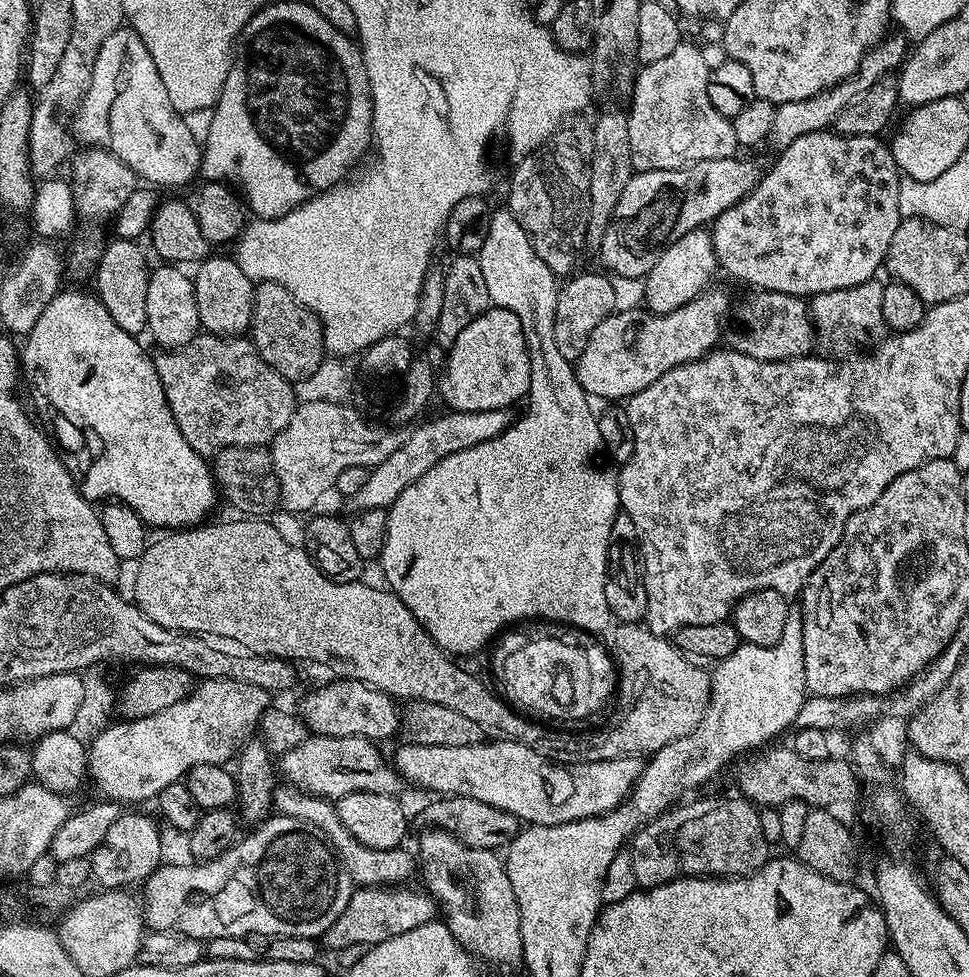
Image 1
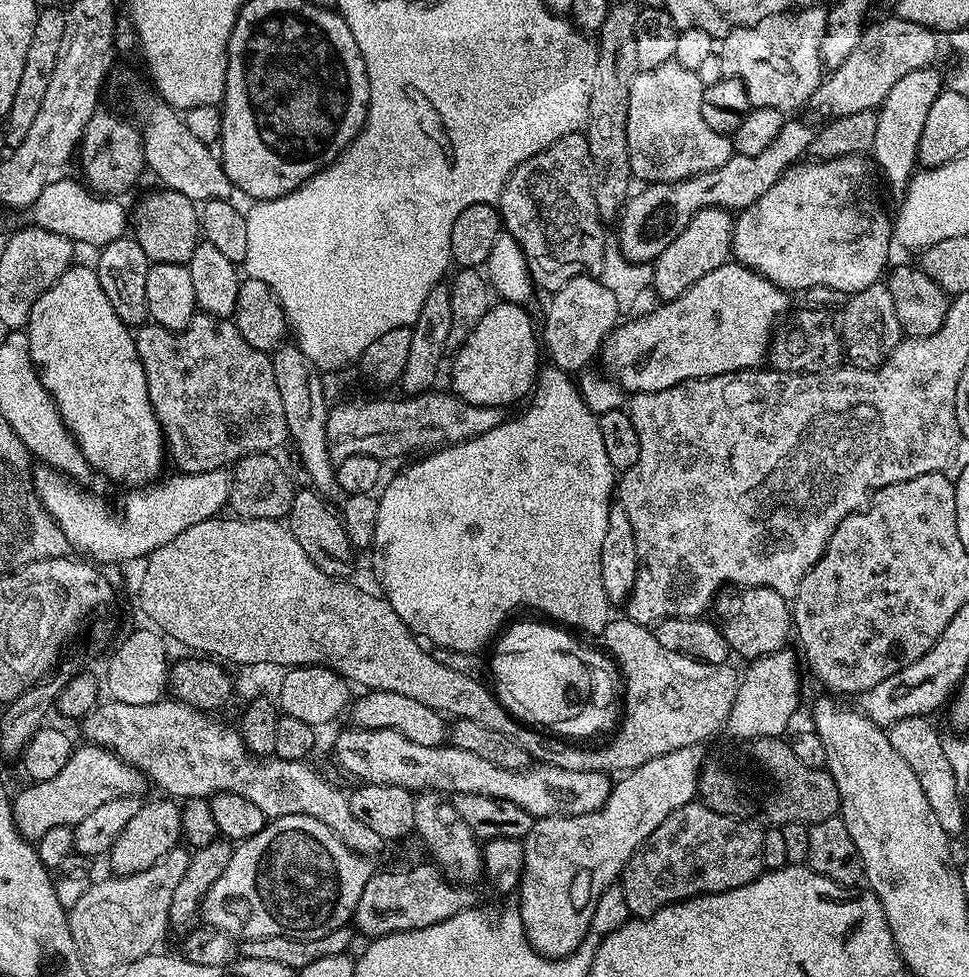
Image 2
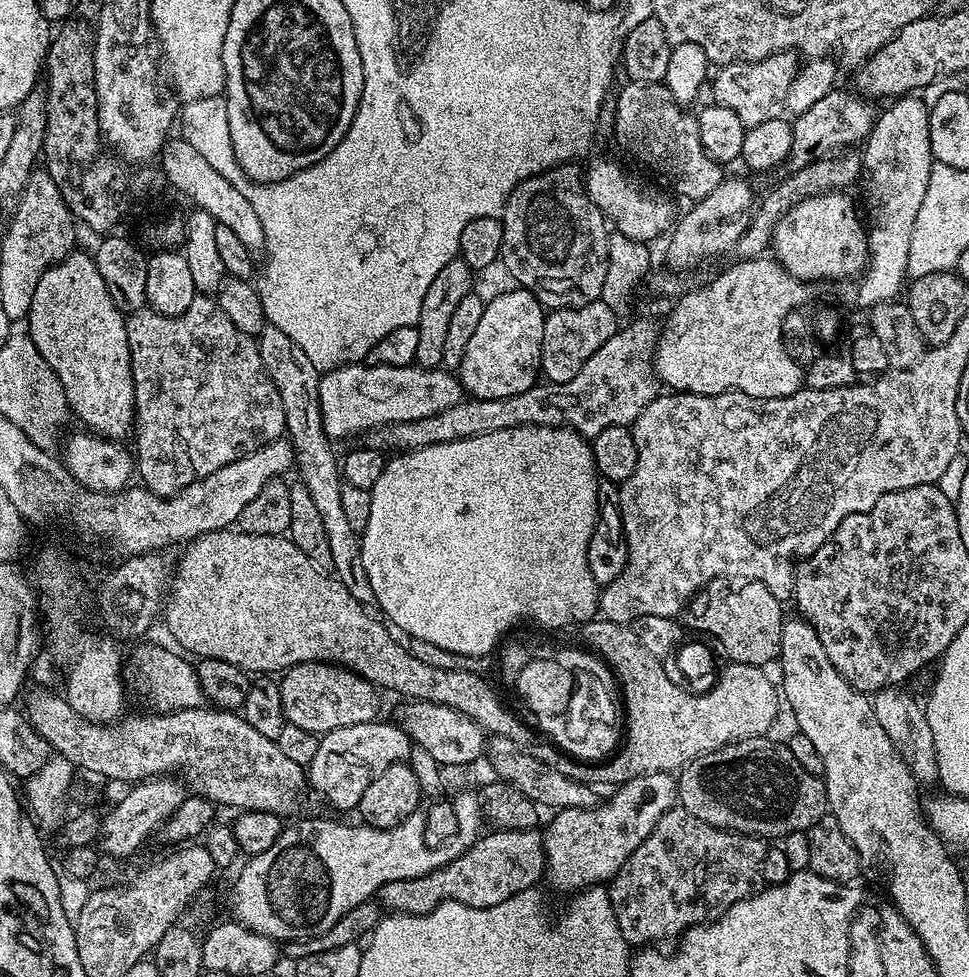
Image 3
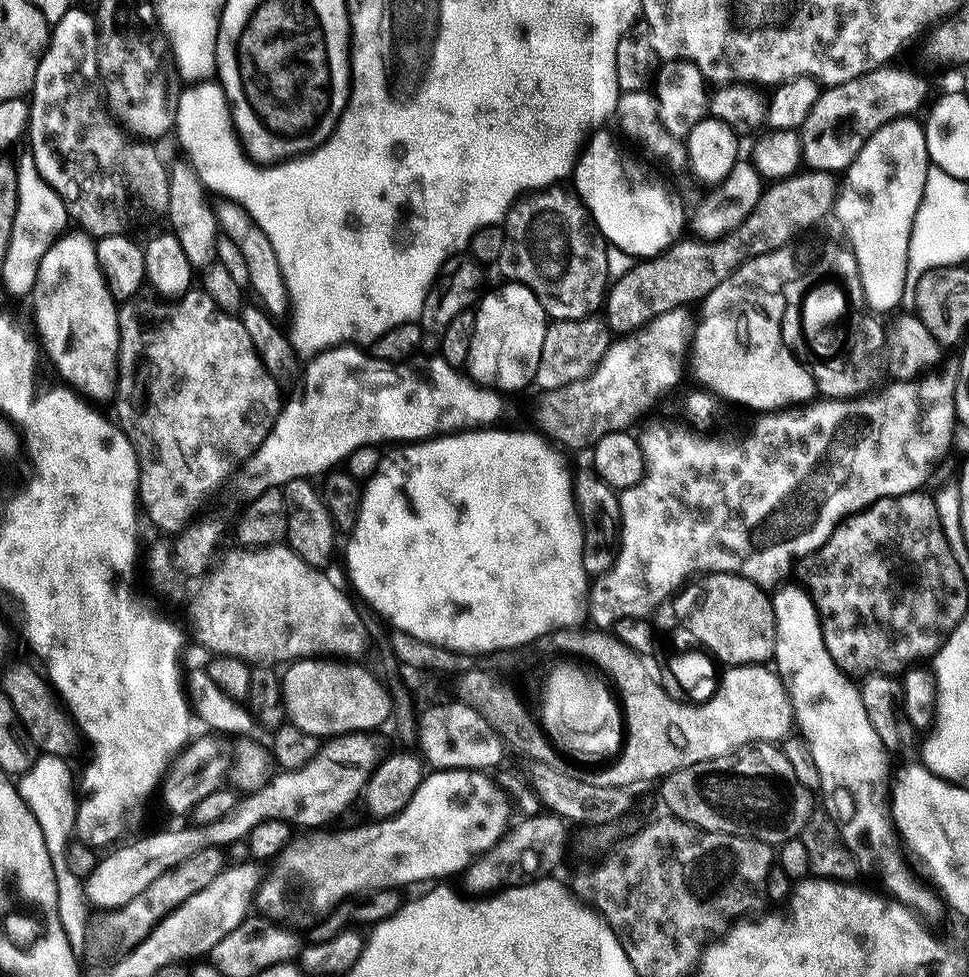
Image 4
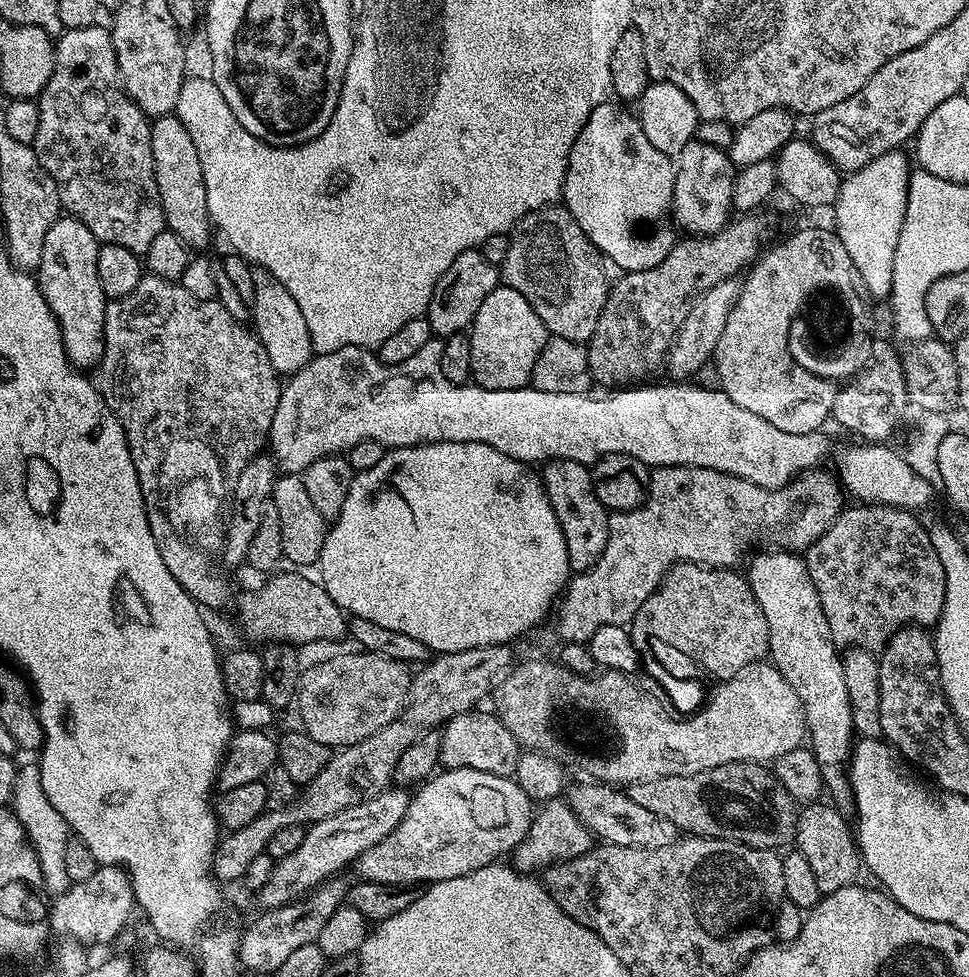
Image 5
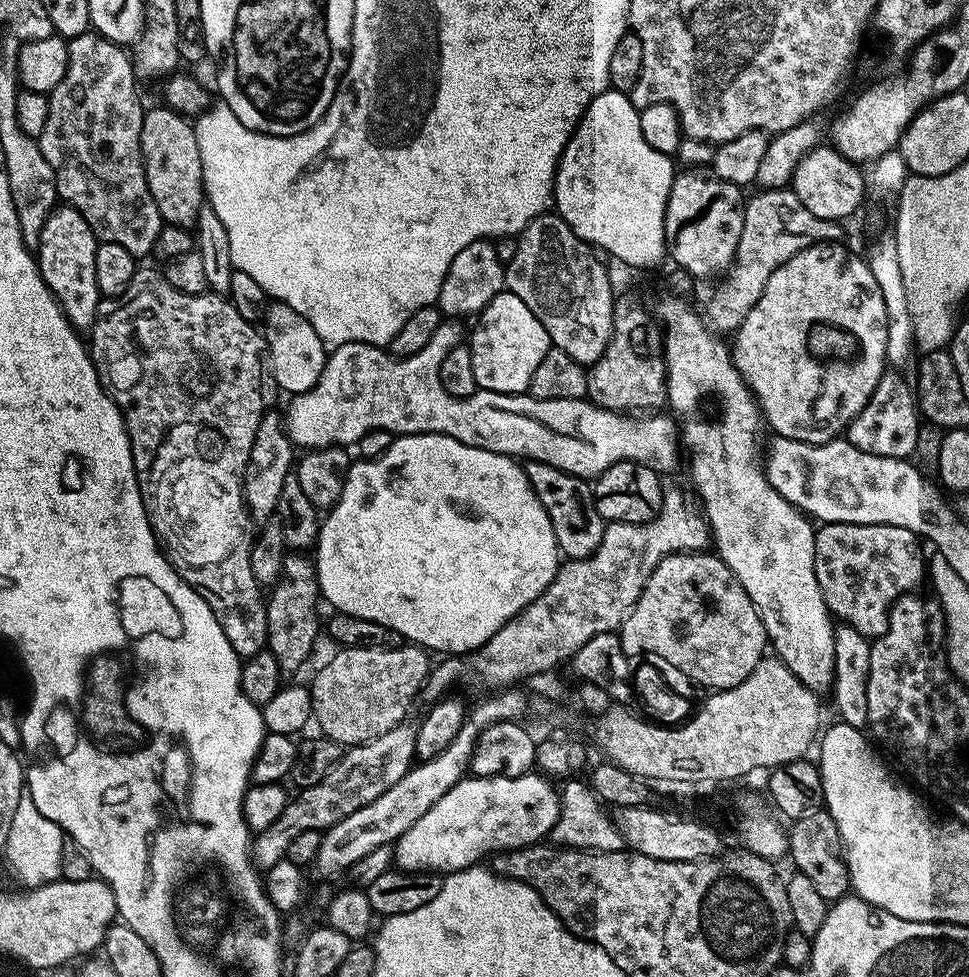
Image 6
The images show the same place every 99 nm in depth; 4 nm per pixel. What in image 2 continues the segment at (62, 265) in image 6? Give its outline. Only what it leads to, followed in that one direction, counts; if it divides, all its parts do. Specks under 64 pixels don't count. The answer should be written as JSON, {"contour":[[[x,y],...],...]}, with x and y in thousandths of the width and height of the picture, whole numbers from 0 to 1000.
{"contour":[[[82,270],[69,274],[64,285],[35,309],[35,317],[31,317],[27,341],[34,373],[96,484],[104,483],[124,495],[132,495],[128,497],[152,497],[166,486],[169,471],[171,475],[171,455],[159,416],[155,416],[151,379],[147,379],[137,341],[118,321],[118,313],[114,313],[114,305],[109,305],[109,297],[101,289],[98,273]]]}

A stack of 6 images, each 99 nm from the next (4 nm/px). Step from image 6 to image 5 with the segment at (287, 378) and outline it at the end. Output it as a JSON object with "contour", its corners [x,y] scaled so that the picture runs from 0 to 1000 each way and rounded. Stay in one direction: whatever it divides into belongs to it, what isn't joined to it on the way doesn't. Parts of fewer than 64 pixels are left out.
{"contour":[[[261,273],[260,284],[262,305],[258,309],[258,332],[275,358],[275,366],[279,366],[279,375],[287,383],[312,379],[324,361],[320,338],[316,334],[316,325],[312,325],[312,317],[308,317],[308,309],[303,309],[299,297],[295,297],[295,293],[291,293],[291,289],[287,289],[287,285],[280,282],[273,274]]]}

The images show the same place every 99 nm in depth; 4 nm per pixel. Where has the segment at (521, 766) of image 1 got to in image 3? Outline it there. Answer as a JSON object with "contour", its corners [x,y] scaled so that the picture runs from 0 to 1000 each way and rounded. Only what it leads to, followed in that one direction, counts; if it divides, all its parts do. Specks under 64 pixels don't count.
{"contour":[[[383,737],[369,743],[353,743],[349,747],[341,747],[330,753],[328,772],[324,772],[324,780],[316,784],[316,798],[336,822],[351,831],[370,828],[374,812],[398,784],[416,782],[423,772],[425,758],[412,741],[401,739],[392,741]]]}

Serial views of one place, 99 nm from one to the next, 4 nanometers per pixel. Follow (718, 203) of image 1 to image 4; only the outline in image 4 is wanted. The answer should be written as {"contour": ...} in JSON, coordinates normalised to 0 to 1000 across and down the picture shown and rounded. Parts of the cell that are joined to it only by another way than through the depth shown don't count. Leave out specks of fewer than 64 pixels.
{"contour":[[[925,68],[903,70],[893,78],[851,89],[847,93],[824,132],[828,145],[828,165],[837,175],[870,177],[881,166],[885,154],[890,154],[890,149],[894,149],[896,142],[910,133],[910,129],[921,123],[944,120],[945,114],[959,105],[956,79],[937,70],[921,69]]]}

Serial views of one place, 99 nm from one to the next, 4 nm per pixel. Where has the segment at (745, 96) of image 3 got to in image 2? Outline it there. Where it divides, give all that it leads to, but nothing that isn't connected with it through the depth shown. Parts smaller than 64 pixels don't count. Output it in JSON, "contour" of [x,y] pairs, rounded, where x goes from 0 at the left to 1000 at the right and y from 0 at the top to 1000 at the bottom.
{"contour":[[[839,6],[837,8],[828,8],[825,10],[818,10],[816,12],[804,12],[799,14],[795,18],[786,18],[786,23],[781,25],[775,25],[772,29],[756,29],[750,37],[746,38],[741,45],[741,57],[743,53],[743,70],[748,79],[759,80],[768,84],[768,91],[772,97],[772,102],[776,105],[777,111],[798,111],[804,115],[810,117],[817,117],[820,111],[826,111],[837,103],[840,92],[844,92],[846,83],[851,77],[852,69],[848,58],[846,58],[846,52],[848,51],[848,39],[852,35],[853,23],[854,23],[856,9],[853,7],[845,8],[845,6]]]}

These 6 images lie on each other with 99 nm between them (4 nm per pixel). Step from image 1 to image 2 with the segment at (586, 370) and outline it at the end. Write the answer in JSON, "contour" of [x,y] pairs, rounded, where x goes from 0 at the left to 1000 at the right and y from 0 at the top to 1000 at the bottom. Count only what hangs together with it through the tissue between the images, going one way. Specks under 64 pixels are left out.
{"contour":[[[752,268],[720,285],[708,301],[682,310],[682,315],[675,316],[670,323],[660,323],[657,328],[645,327],[637,332],[636,337],[624,346],[617,368],[623,372],[622,380],[648,403],[678,401],[709,389],[728,389],[750,381],[780,379],[794,363],[799,347],[797,335],[812,317],[813,306],[815,303],[810,296],[795,290],[786,280],[763,268]]]}

